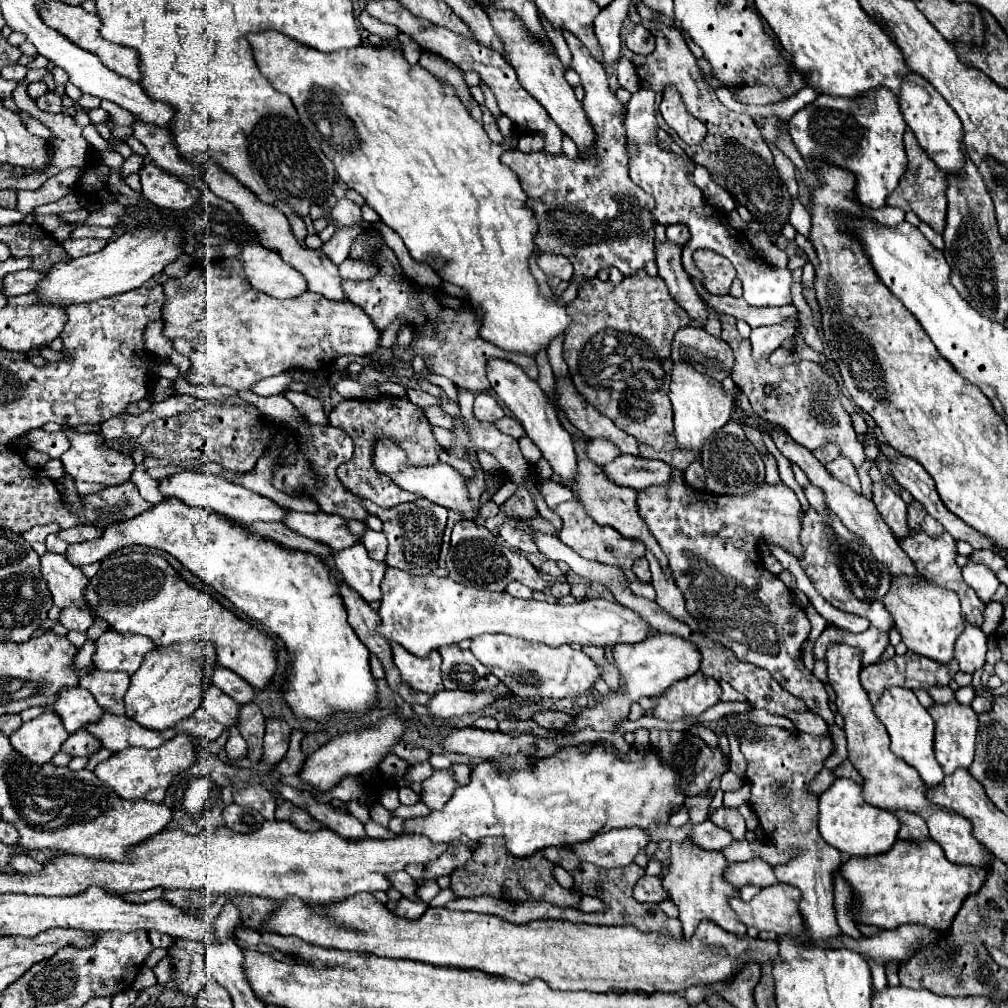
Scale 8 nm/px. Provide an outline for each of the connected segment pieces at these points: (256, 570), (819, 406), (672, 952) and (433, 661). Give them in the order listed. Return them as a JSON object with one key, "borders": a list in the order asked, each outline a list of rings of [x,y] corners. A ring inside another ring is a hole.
{"borders":[[[[165,498],[141,516],[109,524],[95,540],[71,544],[65,556],[73,566],[83,566],[107,558],[117,548],[135,544],[169,552],[189,572],[201,576],[213,590],[233,602],[239,612],[285,642],[293,660],[283,702],[297,718],[327,722],[339,712],[367,714],[375,708],[379,692],[369,668],[369,650],[347,624],[337,578],[313,554],[287,550],[253,536],[213,510]]],[[[723,322],[721,338],[731,346],[735,354],[735,366],[731,372],[733,382],[745,392],[761,420],[785,428],[787,434],[807,450],[817,450],[825,444],[837,444],[841,456],[849,458],[855,468],[861,468],[861,464],[865,462],[865,448],[857,440],[851,416],[843,410],[839,402],[837,382],[831,376],[827,376],[819,364],[801,360],[779,370],[773,368],[767,360],[763,360],[755,366],[751,358],[751,344],[749,340],[739,336],[735,322]]],[[[358,893],[329,906],[311,906],[297,896],[285,896],[259,926],[267,932],[299,936],[303,942],[321,948],[405,958],[431,966],[477,968],[485,974],[517,978],[519,982],[541,978],[555,990],[587,992],[683,992],[695,984],[725,980],[737,970],[737,960],[743,964],[747,960],[775,962],[779,952],[775,940],[737,938],[709,920],[699,924],[691,940],[665,940],[643,934],[633,926],[591,926],[563,920],[511,924],[489,914],[453,912],[447,908],[427,908],[419,920],[405,920],[393,916],[370,893]],[[707,946],[723,946],[727,954],[715,956]]],[[[391,644],[393,662],[401,672],[401,682],[409,684],[417,692],[433,694],[443,690],[441,680],[441,654],[437,650],[429,652],[425,658],[417,658],[399,644]]]]}

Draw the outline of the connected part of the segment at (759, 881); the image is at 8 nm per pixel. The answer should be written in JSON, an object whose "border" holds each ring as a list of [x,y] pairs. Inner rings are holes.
{"border":[[[761,858],[727,864],[727,868],[723,872],[723,878],[729,880],[735,888],[741,888],[743,884],[755,884],[755,886],[763,888],[763,886],[773,886],[773,884],[778,883],[771,864],[763,862]]]}

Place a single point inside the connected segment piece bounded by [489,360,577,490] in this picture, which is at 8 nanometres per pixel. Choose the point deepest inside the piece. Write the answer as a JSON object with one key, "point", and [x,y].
{"point":[524,398]}

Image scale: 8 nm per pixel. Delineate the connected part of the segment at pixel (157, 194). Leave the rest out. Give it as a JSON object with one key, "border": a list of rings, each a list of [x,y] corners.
{"border":[[[143,164],[143,168],[139,170],[139,176],[143,186],[143,196],[161,208],[187,210],[199,198],[199,190],[195,196],[195,188],[187,186],[177,176],[163,172],[155,164]]]}

